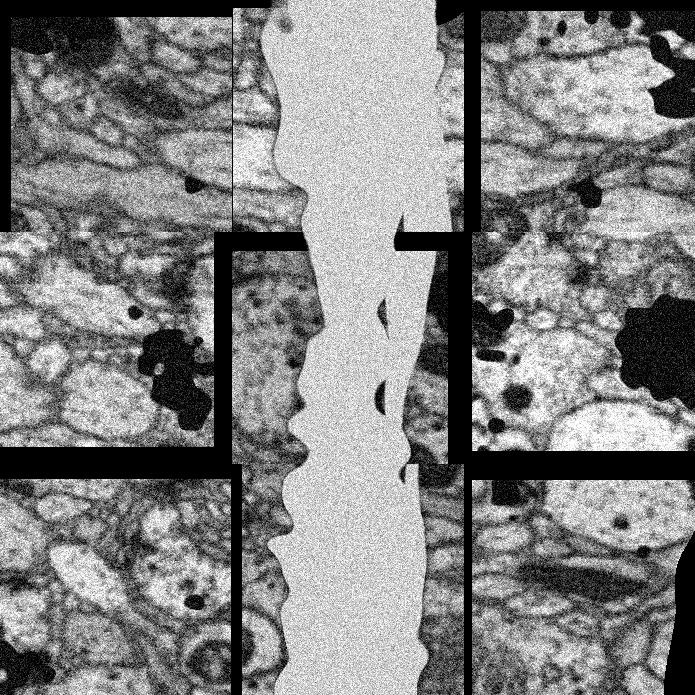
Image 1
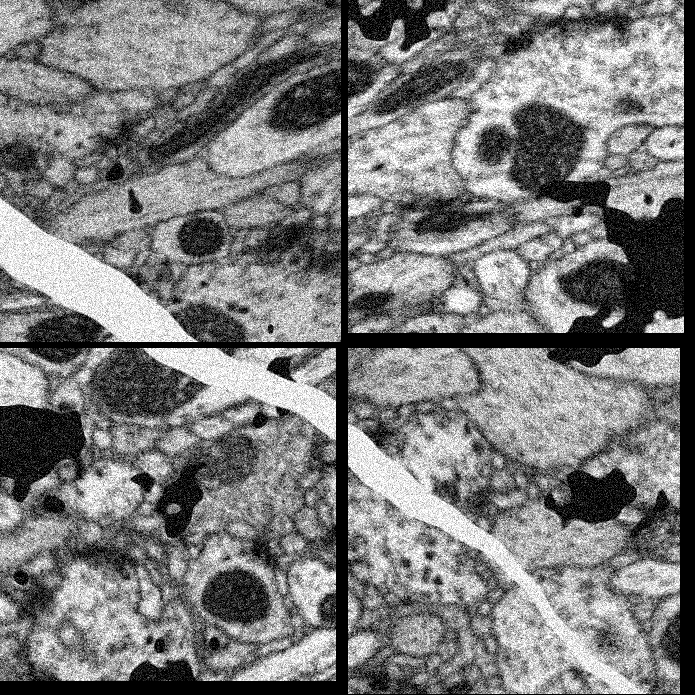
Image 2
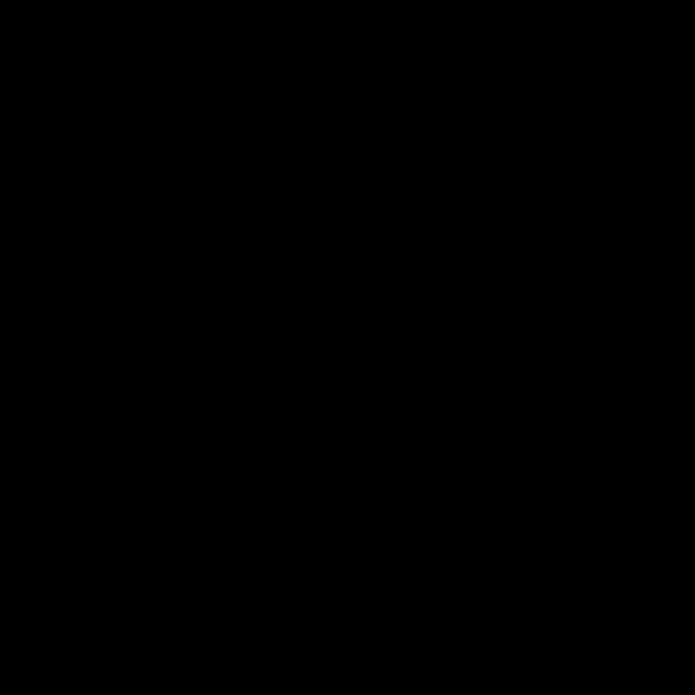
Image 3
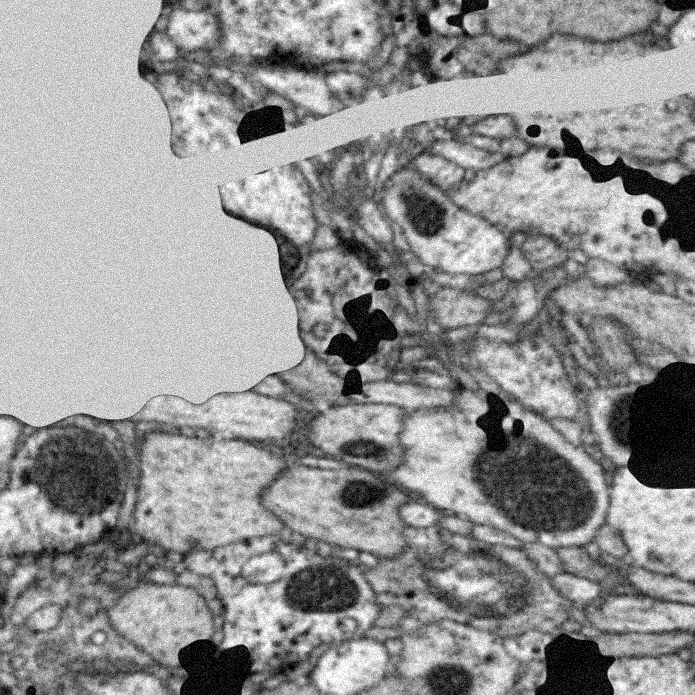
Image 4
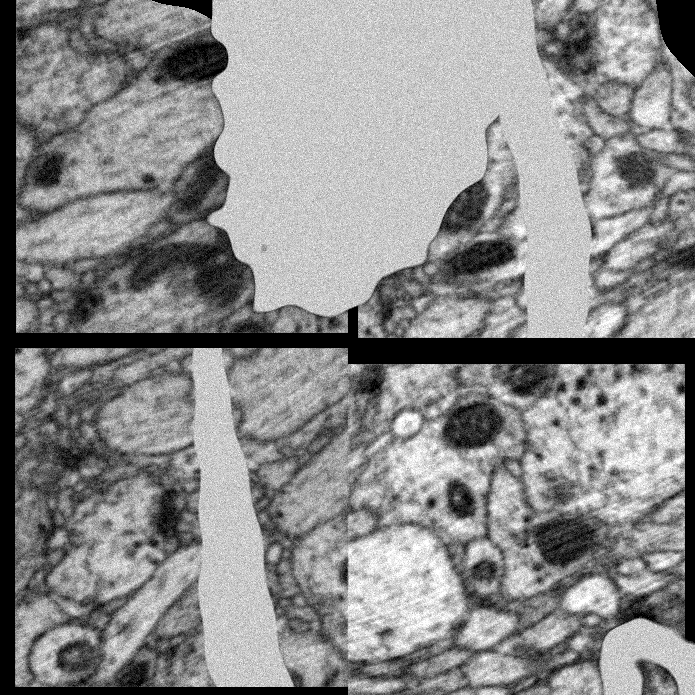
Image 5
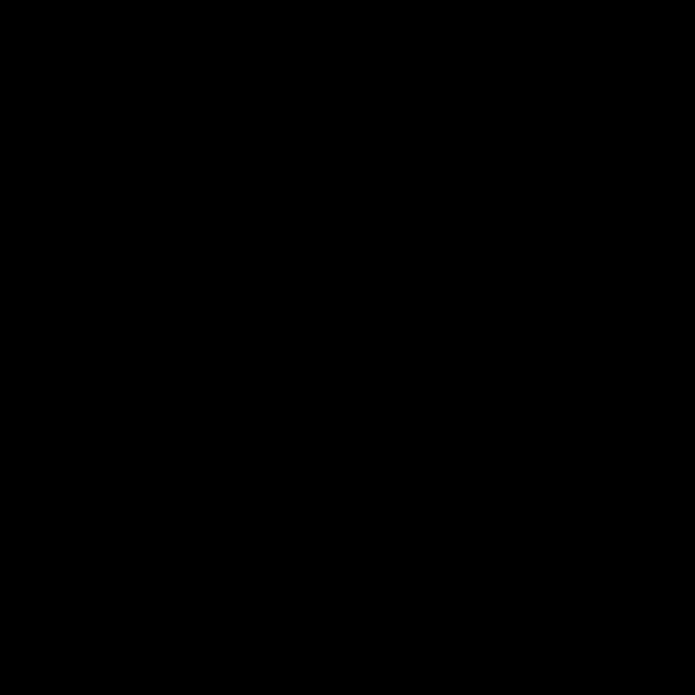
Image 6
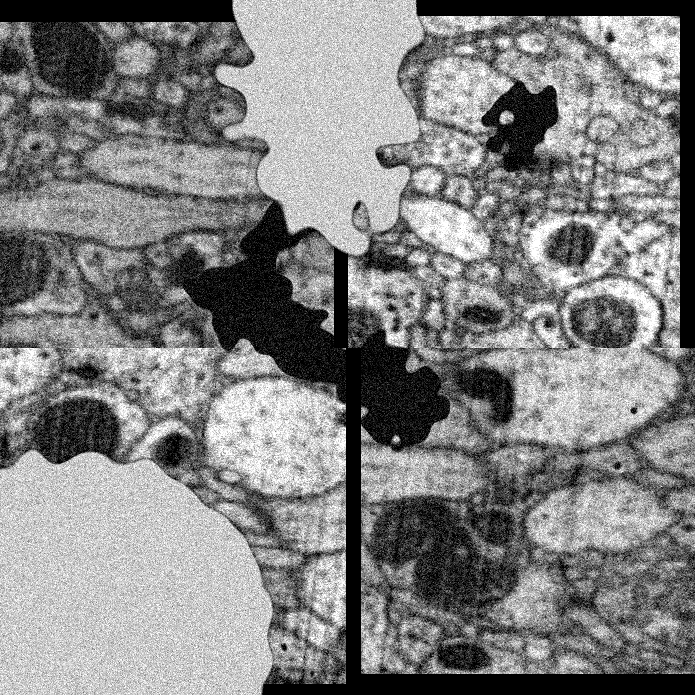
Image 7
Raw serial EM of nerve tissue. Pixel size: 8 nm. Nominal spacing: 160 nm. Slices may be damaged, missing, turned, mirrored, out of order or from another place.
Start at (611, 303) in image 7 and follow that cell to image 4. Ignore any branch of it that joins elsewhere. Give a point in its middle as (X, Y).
(345, 669)

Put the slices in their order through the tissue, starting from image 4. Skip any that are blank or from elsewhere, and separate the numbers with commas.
4, 2, 5, 1, 7

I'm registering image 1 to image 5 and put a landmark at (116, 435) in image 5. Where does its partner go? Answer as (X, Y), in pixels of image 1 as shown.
(160, 424)

